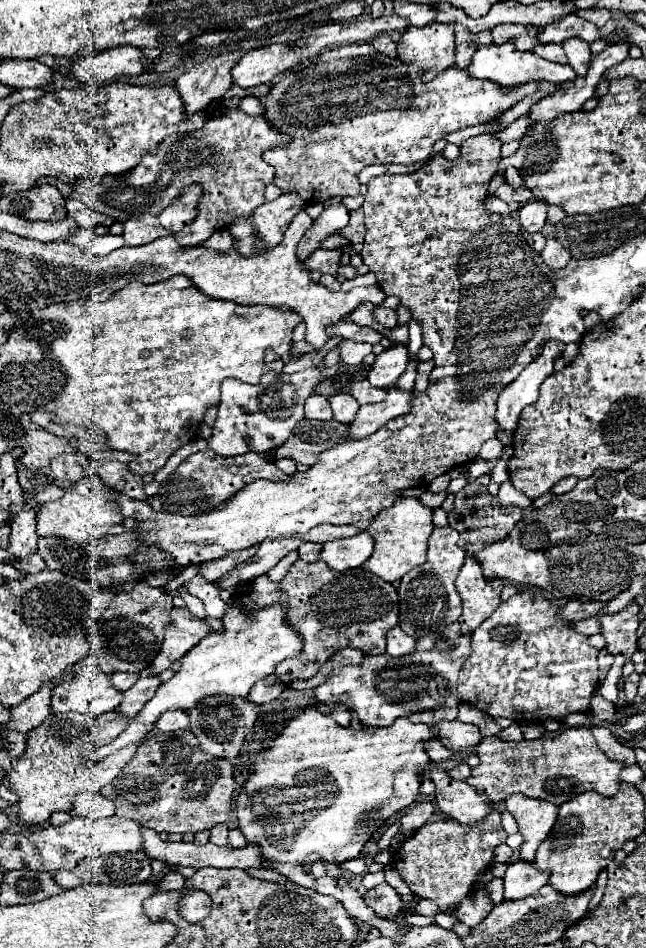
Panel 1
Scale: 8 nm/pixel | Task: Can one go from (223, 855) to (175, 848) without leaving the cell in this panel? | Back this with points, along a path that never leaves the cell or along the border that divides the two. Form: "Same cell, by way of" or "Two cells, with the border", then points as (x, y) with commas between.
Same cell, by way of (199, 854)

